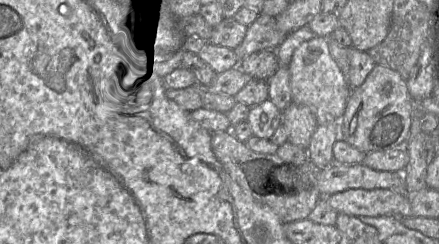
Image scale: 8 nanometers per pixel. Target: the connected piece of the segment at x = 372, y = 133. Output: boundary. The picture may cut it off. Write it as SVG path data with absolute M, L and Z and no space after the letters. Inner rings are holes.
M376 64L365 81L352 89L343 115L344 141L358 150L369 153L404 147L410 133L414 116L414 100L409 94L407 80L399 72ZM386 83L391 83L390 93L384 92Z

